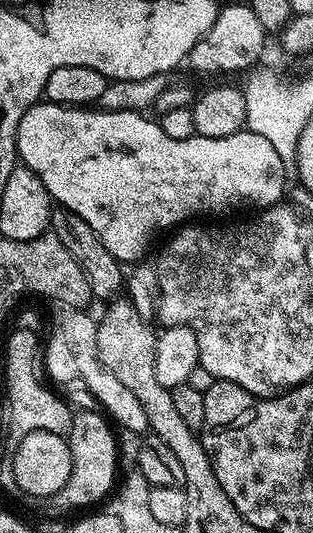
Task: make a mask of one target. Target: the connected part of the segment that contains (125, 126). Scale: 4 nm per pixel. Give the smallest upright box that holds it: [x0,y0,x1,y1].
[17,103,287,263]

